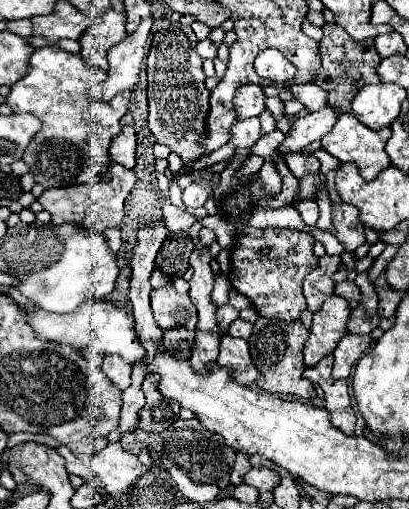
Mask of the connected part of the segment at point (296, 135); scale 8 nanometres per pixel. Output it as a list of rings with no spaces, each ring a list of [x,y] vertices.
[[[325,105],[321,111],[299,117],[297,123],[291,127],[289,135],[285,137],[285,141],[281,143],[281,151],[303,151],[305,145],[309,145],[311,141],[319,141],[323,135],[327,135],[333,129],[337,117],[339,111],[333,105]]]

